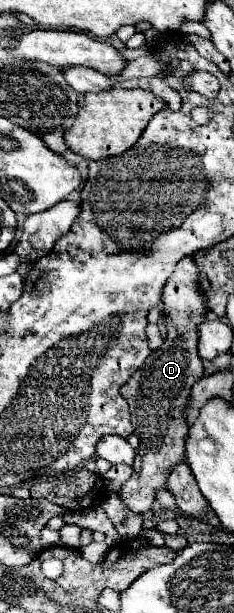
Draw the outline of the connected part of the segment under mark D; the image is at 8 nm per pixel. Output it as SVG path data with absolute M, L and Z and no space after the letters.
M191 256L183 258L177 264L173 276L163 288L167 338L163 346L149 356L143 368L135 370L131 378L121 386L121 396L131 408L131 424L135 426L135 434L141 440L139 448L153 450L135 458L137 464L133 476L117 492L123 504L135 514L143 514L153 508L155 490L165 488L167 472L171 470L171 466L185 460L185 436L189 430L185 410L191 396L191 388L199 378L203 378L205 370L197 354L197 324L205 320L207 306L203 304L203 296L199 296L197 276L199 270L195 268L195 260Z

